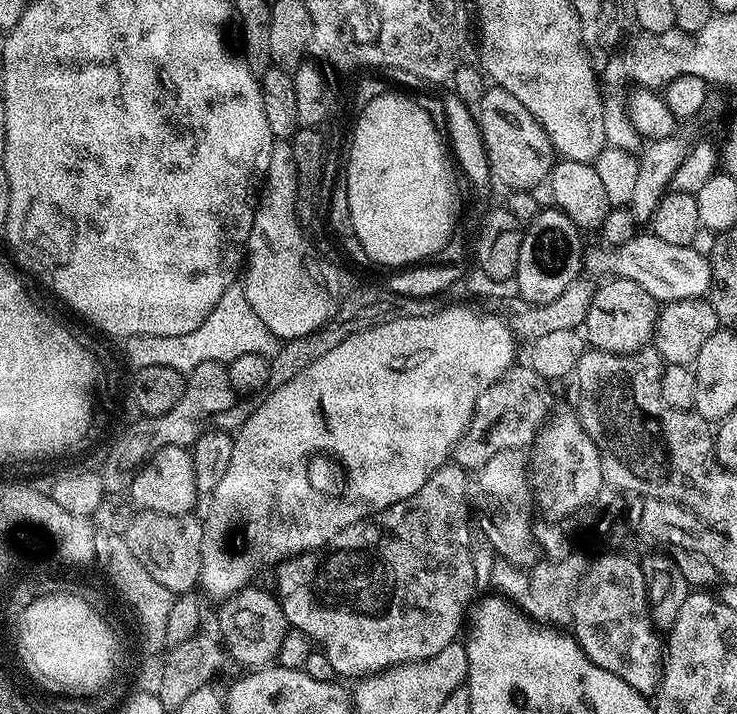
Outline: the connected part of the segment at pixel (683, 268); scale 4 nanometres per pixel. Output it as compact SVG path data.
M637 234L626 241L625 244L616 247L601 246L602 248L589 247L584 253L584 268L592 271L599 278L619 278L638 282L646 294L650 294L657 302L670 300L699 300L709 295L713 287L712 261L709 257L698 254L690 246L674 246L670 242L662 242L662 238L651 234Z

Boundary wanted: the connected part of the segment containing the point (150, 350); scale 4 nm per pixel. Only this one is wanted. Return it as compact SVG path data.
M235 283L226 290L226 294L222 294L222 298L218 298L218 306L214 306L198 330L177 336L139 336L129 344L129 352L143 368L170 366L170 370L187 374L202 366L202 362L220 366L234 358L242 358L242 354L262 354L271 358L278 355L281 345L281 340L266 330L262 318L254 314L254 306L250 306L243 287Z

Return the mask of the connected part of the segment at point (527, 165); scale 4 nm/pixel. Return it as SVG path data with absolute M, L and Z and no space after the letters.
M489 86L482 94L482 102L475 105L474 115L484 139L493 177L499 183L501 180L502 183L509 184L509 189L512 190L532 190L535 189L535 184L543 185L551 177L554 167L552 142L544 127L534 118L534 114L530 114L530 110L526 110L526 106L522 106L522 102L514 98L514 94L499 86Z

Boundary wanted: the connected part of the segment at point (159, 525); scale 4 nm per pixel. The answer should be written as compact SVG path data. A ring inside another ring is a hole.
M137 511L126 537L131 555L139 560L150 578L174 594L188 594L200 583L204 557L204 525L196 514L171 516L157 512Z

